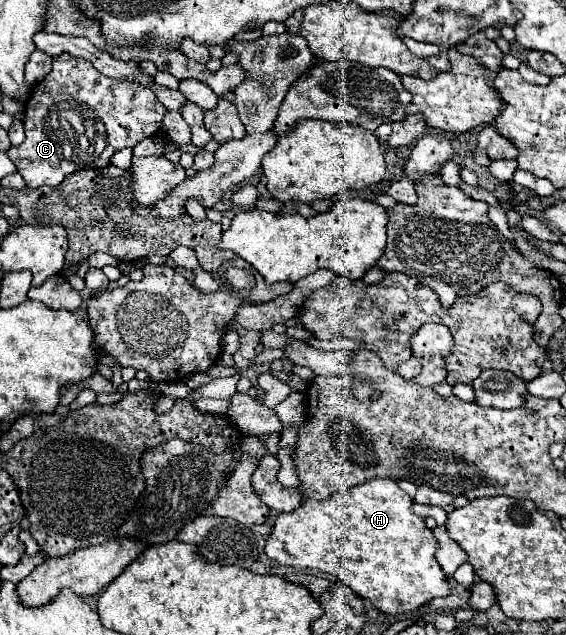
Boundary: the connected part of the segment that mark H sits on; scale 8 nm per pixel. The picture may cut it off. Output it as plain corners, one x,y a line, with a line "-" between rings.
375,478
375,480
369,480
361,486
355,486
355,488
349,488
345,492
337,492
333,496
329,496
327,500
303,500
301,506
295,510
295,512
283,512
283,514
277,514
277,520
275,520
275,526
273,526
273,532
269,534
267,538
267,546
265,546
265,554
279,562
279,564
285,564
285,566
295,566
295,568
313,568
313,570
321,570
321,572
327,572
327,574
335,574
339,580
343,580
347,586
353,588
355,594
367,598
377,610
385,612
385,614
409,614
413,610
417,610
419,606
427,604
429,600
437,598
437,596
447,596
449,594
449,586
447,586
447,580
443,576
443,570
439,566
439,562
435,560
435,550
437,550
437,540
433,536
433,532
425,526
425,520
421,516
417,516
413,510
411,510
411,504
413,500
407,496
407,492
403,492
395,480
391,478

